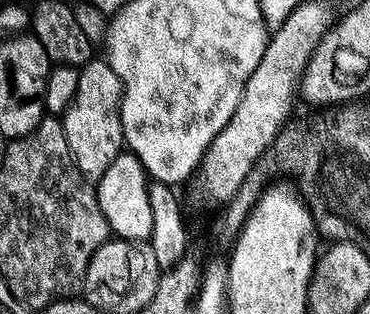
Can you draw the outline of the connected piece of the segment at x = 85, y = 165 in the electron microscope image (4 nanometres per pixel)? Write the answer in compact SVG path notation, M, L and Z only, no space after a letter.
M91 58L86 64L78 68L80 83L76 85L76 98L68 106L68 110L63 112L60 119L64 126L64 138L68 138L68 150L76 162L76 166L82 171L86 179L97 182L116 162L116 158L124 151L124 141L122 139L122 83L120 78L116 78L116 70L105 58Z

